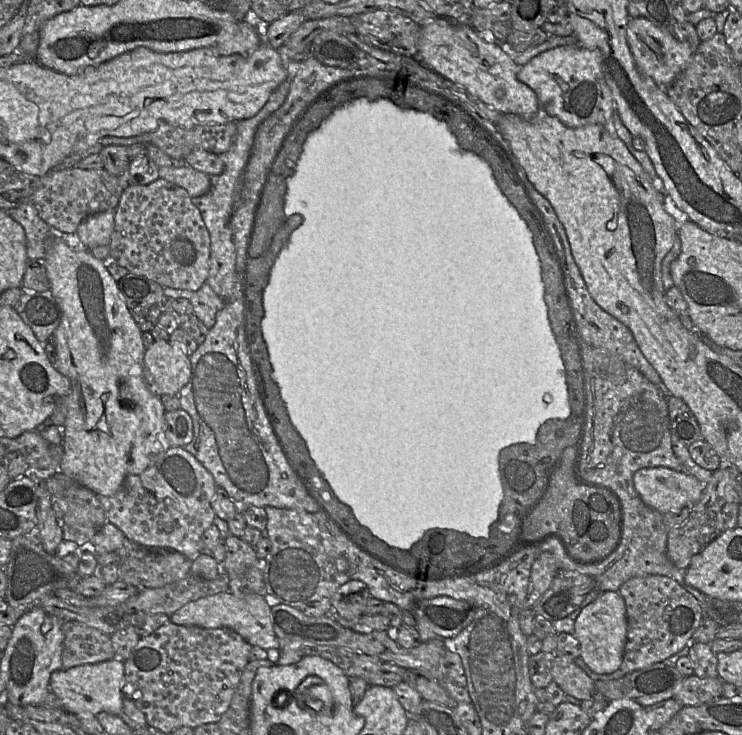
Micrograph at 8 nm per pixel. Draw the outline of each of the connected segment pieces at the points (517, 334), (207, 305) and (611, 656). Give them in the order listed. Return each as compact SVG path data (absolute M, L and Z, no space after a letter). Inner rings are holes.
M358 99L335 111L329 120L309 136L297 164L295 175L287 179L285 214L288 216L292 214L303 215L305 218L304 225L293 232L288 246L280 253L272 269L270 282L263 297L265 317L262 320L262 331L273 365L273 378L281 389L281 395L287 405L290 419L307 442L311 457L325 475L338 498L352 507L357 519L367 526L374 535L392 546L409 548L422 537L426 530L431 528L448 528L466 532L471 536L486 537L490 524L497 517L498 508L503 498L498 462L500 451L515 443L533 444L537 430L544 421L550 418L565 419L570 415L565 370L559 348L548 322L539 258L533 246L532 234L526 223L497 187L489 165L474 154L461 153L454 136L445 123L426 113L401 110L386 100L369 102L366 99Z
M206 282L197 291L163 287L163 292L169 298L187 299L193 307L193 313L208 329L213 327L217 312L226 303Z
M618 591L600 593L579 613L573 635L579 641L580 658L593 672L610 674L618 670L622 663L627 637L626 605L621 594Z

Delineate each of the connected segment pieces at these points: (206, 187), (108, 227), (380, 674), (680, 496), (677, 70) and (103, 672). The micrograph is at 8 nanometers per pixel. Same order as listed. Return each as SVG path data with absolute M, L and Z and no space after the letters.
M188 164L180 167L160 167L159 178L185 189L191 198L205 195L211 188L210 176Z
M115 209L96 213L85 218L76 233L87 250L109 246L114 229Z
M307 646L280 651L278 665L294 664L306 656L320 656L327 659L341 668L348 677L360 677L369 686L393 688L405 678L406 669L343 647Z
M666 467L645 468L634 475L634 487L642 501L662 514L678 513L684 507L693 506L701 498L703 486L694 476Z
M644 17L629 20L627 41L639 70L664 89L687 67L697 49L687 42L679 41L671 32L661 29Z
M120 659L83 664L67 670L60 669L54 671L50 676L50 691L58 697L62 709L74 715L90 712L97 716L105 712L119 716L124 699L122 692L124 674L124 661Z

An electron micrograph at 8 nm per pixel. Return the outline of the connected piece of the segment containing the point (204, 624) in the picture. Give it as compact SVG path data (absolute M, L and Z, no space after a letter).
M231 592L218 593L192 601L170 616L177 625L197 626L207 629L227 628L238 633L252 646L265 650L279 649L279 641L272 624L271 607L261 595L236 596Z

